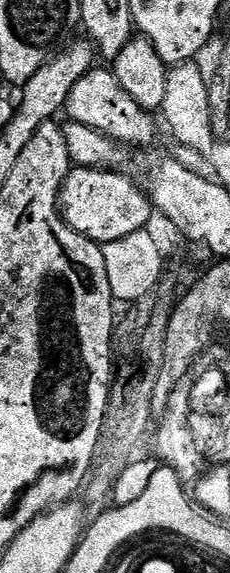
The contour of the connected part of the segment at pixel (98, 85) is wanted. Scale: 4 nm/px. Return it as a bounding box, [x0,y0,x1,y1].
[66,67,156,147]

